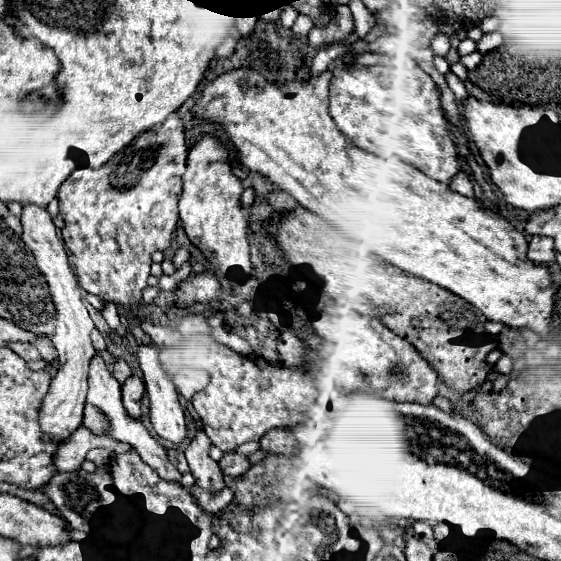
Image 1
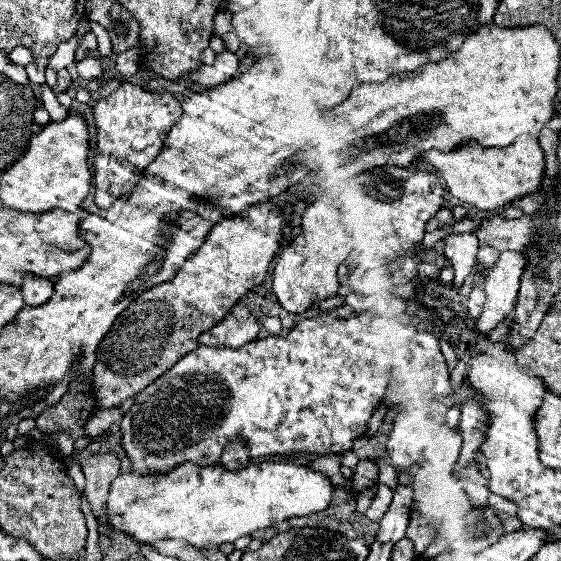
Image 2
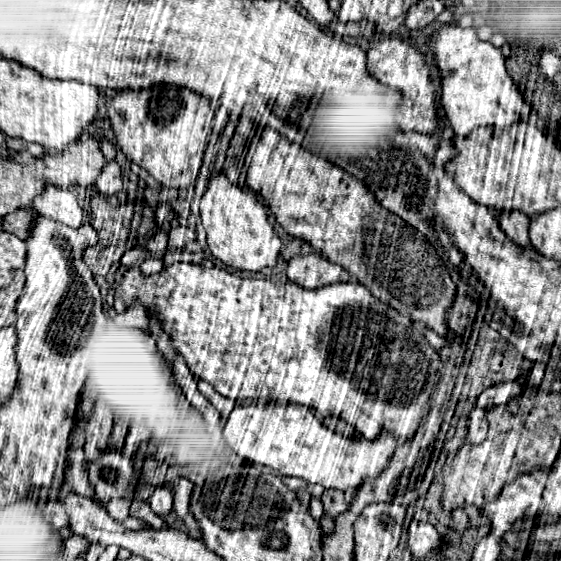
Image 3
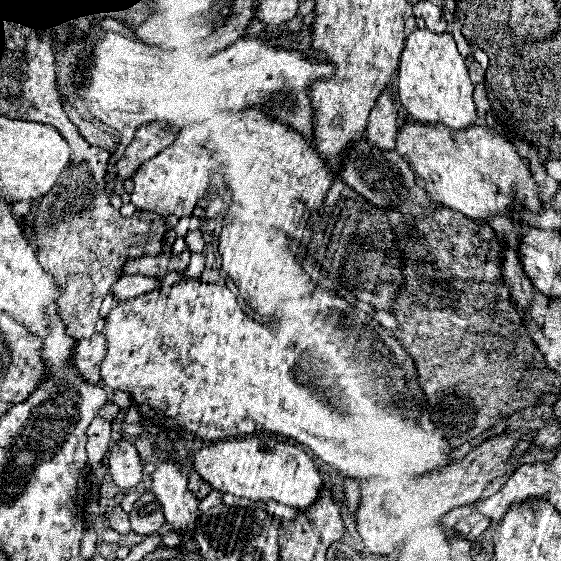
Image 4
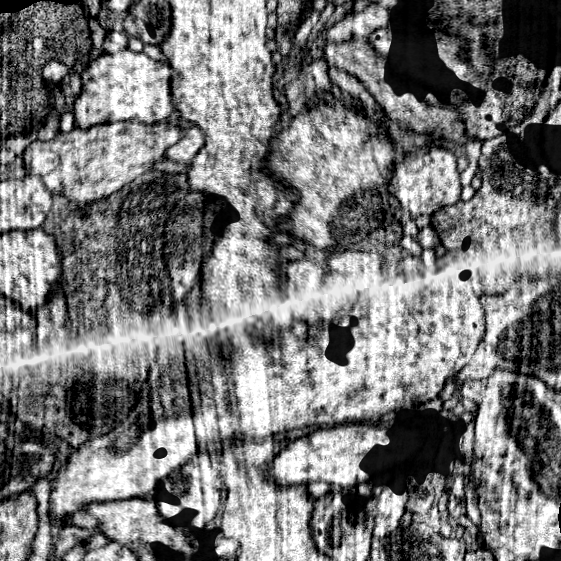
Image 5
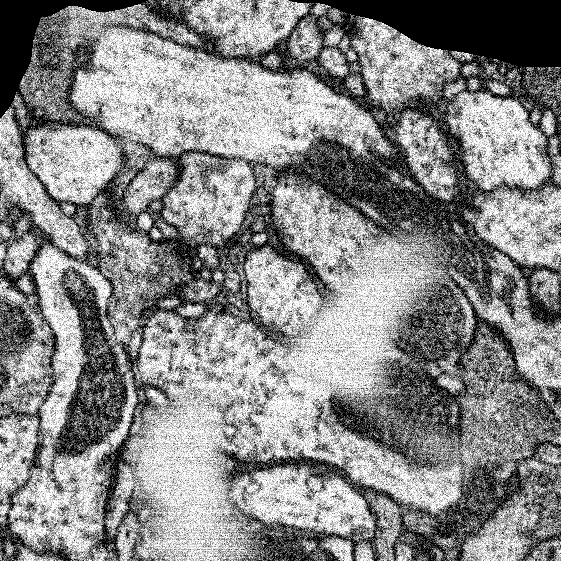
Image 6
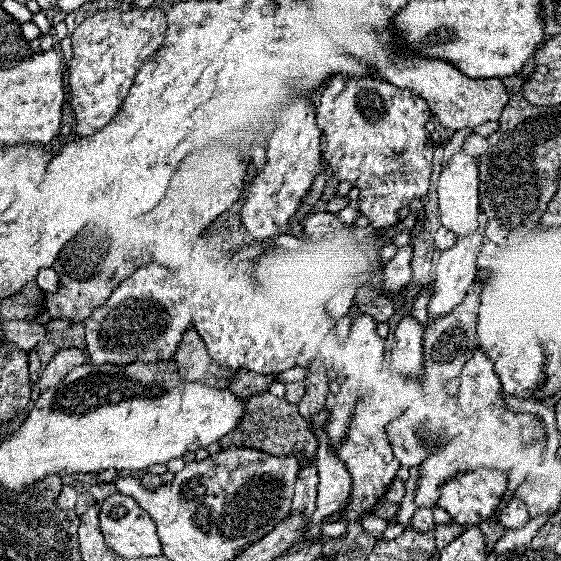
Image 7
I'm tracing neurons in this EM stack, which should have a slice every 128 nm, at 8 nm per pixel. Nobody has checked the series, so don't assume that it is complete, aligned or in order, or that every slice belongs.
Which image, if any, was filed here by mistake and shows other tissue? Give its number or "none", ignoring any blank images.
none

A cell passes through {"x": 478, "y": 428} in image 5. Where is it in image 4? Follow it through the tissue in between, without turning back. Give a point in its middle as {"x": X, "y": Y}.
{"x": 33, "y": 508}

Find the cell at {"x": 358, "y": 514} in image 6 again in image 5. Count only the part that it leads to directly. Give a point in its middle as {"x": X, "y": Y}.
{"x": 350, "y": 456}

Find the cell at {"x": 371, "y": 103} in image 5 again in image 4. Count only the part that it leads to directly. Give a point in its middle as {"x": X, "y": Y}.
{"x": 171, "y": 183}

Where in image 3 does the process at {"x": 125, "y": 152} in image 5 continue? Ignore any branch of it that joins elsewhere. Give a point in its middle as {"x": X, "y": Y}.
{"x": 525, "y": 168}

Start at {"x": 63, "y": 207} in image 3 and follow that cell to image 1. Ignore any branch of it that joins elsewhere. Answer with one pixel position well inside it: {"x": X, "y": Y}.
{"x": 105, "y": 392}

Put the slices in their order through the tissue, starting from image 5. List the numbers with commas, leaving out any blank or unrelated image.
5, 4, 6, 3, 2, 7, 1

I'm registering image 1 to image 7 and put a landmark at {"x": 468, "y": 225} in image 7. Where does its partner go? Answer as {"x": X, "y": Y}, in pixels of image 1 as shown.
{"x": 66, "y": 318}

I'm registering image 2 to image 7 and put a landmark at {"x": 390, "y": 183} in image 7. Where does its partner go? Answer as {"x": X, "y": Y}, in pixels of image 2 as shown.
{"x": 412, "y": 261}

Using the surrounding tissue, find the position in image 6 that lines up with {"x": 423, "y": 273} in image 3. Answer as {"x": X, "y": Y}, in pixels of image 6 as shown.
{"x": 458, "y": 331}

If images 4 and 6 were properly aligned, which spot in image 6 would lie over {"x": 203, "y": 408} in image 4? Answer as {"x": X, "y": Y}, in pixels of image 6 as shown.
{"x": 221, "y": 432}

